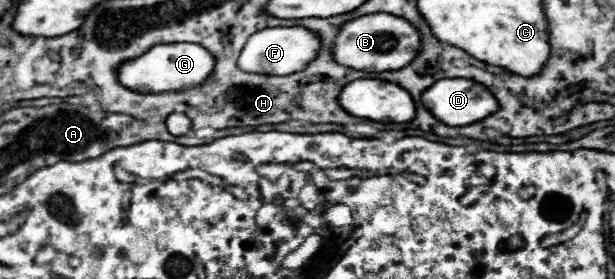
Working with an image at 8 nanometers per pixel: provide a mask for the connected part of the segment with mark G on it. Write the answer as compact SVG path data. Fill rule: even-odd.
M189 42L159 44L139 58L131 62L123 62L123 66L119 66L119 82L125 88L141 94L183 92L203 84L213 74L213 70L215 70L215 56L199 44L189 44Z

